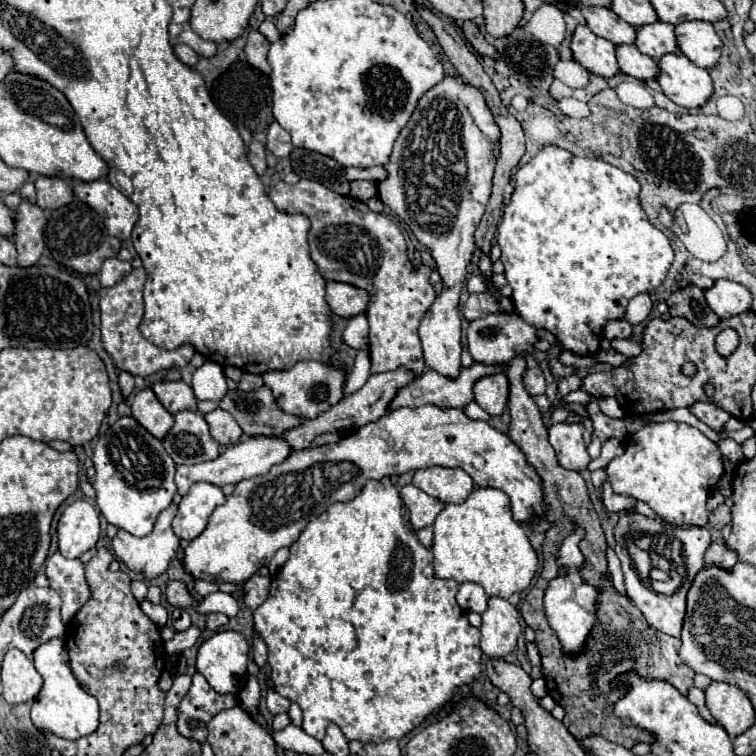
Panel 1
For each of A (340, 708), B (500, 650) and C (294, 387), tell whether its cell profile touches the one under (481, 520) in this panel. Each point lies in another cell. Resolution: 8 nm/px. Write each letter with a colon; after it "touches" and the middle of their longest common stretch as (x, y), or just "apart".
A: touches (434, 570)
B: touches (498, 596)
C: apart

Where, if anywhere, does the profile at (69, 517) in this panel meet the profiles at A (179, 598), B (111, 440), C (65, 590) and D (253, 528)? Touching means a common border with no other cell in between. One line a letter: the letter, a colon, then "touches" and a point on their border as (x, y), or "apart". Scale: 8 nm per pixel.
A: apart
B: touches (97, 509)
C: touches (66, 556)
D: apart

